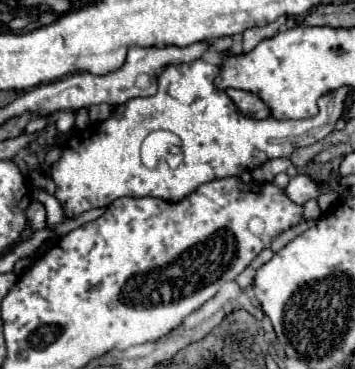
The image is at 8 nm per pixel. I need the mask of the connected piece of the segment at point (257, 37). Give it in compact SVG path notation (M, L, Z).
M279 17L277 21L273 21L273 23L269 23L269 25L265 25L265 27L251 27L251 29L247 29L245 33L243 33L243 55L247 55L249 51L253 51L263 39L269 39L269 37L273 37L283 25L285 25L285 17Z

